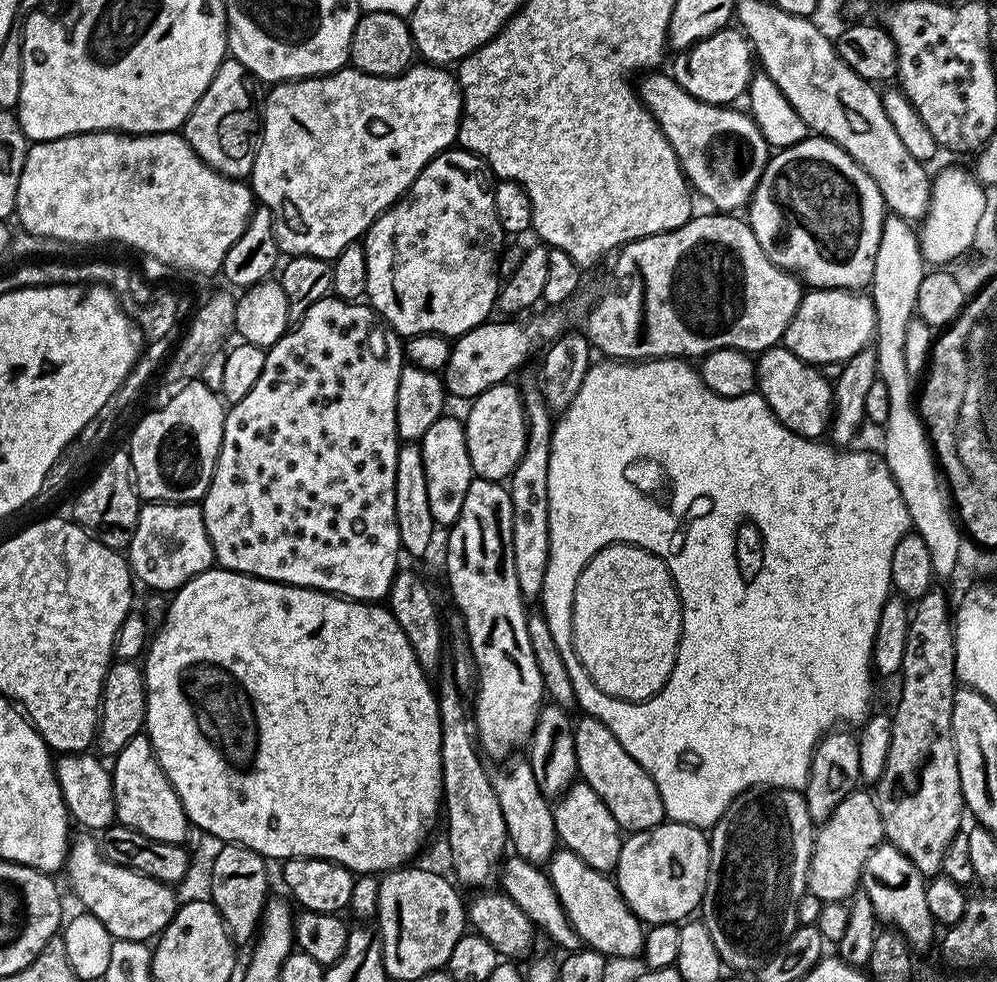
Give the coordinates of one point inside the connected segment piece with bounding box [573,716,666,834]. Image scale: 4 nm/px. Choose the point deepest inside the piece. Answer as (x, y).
(629, 793)

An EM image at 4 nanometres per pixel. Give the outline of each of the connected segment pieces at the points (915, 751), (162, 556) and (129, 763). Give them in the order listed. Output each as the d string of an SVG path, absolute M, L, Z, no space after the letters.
M931 588L922 596L920 600L915 601L913 605L910 619L908 622L908 633L906 634L906 654L902 654L902 666L900 667L902 675L900 680L900 701L896 704L896 712L891 713L892 718L892 737L890 738L890 752L886 758L886 768L882 770L880 779L874 785L874 795L876 797L876 805L882 814L882 826L884 827L884 839L887 843L892 844L898 850L902 850L902 854L906 854L906 858L910 858L910 862L914 862L914 866L918 866L918 870L925 878L931 878L941 871L944 867L944 855L950 846L950 842L958 835L961 835L960 819L966 816L964 806L964 795L962 794L962 786L958 778L958 758L954 750L954 738L952 737L952 703L954 702L954 694L958 687L956 678L956 634L954 631L953 621L950 619L950 608L948 612L948 600L945 594L938 588Z
M148 502L141 507L138 514L138 522L131 529L132 541L128 544L126 559L131 567L132 575L137 581L140 580L148 588L157 588L160 592L175 593L187 580L198 574L207 572L213 567L212 543L206 534L206 522L204 510L199 503L189 502L186 504L170 504L167 502Z
M147 735L130 738L130 742L126 742L126 746L122 746L120 753L111 761L110 771L116 820L119 823L125 828L136 828L146 834L146 838L154 838L158 842L178 845L185 843L184 839L190 829L189 818L174 786L166 778Z

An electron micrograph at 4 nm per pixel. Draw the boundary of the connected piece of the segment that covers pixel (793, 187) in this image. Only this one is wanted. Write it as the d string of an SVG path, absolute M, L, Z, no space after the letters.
M815 134L794 146L779 149L769 159L746 205L746 219L754 230L754 238L758 238L758 246L766 250L766 258L799 278L809 289L867 289L874 274L874 258L885 215L884 199L874 178L842 146Z

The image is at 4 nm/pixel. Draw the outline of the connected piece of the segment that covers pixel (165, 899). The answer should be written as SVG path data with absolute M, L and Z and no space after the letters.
M80 835L84 836L71 841L66 861L66 873L72 883L73 894L80 899L79 907L98 918L115 939L148 942L159 937L165 926L176 917L177 893L154 878L110 862L101 854L95 835Z

